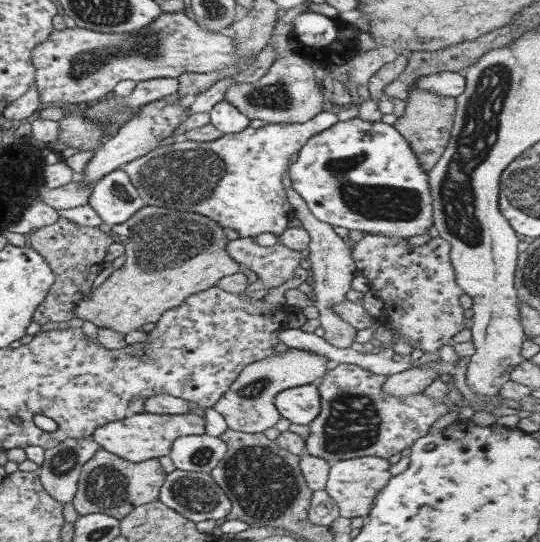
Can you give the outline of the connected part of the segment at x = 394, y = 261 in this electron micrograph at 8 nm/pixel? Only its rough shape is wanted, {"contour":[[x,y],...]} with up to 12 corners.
{"contour":[[365,235],[351,250],[392,344],[464,330],[451,244]]}

